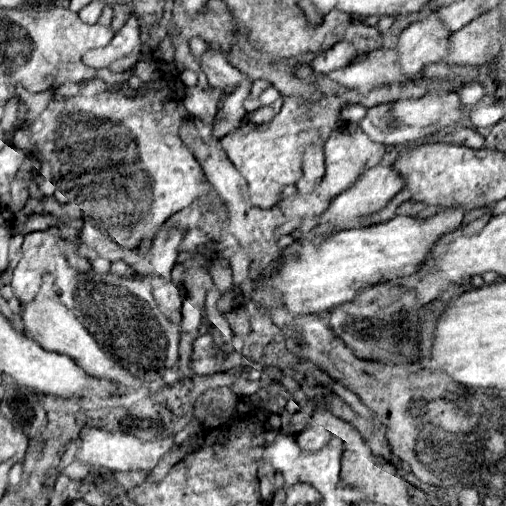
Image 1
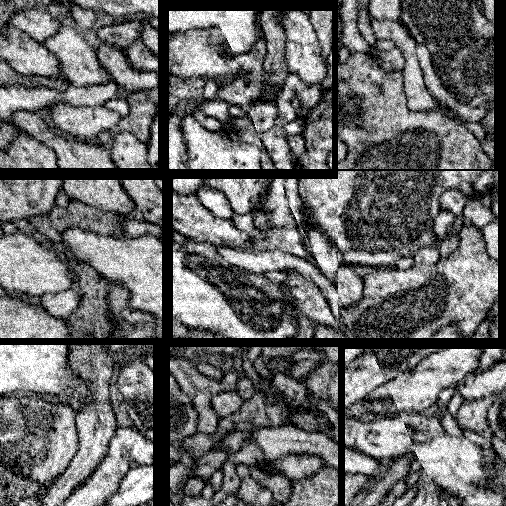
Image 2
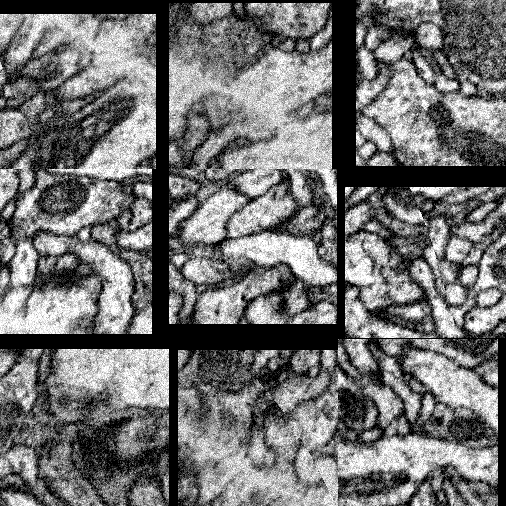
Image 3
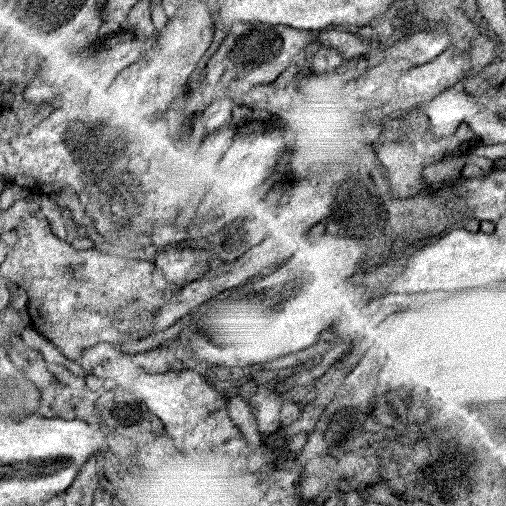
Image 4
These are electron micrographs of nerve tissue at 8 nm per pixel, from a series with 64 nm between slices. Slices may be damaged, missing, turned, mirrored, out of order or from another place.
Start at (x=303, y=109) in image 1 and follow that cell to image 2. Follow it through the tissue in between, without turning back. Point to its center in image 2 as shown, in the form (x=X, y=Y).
(x=218, y=162)

